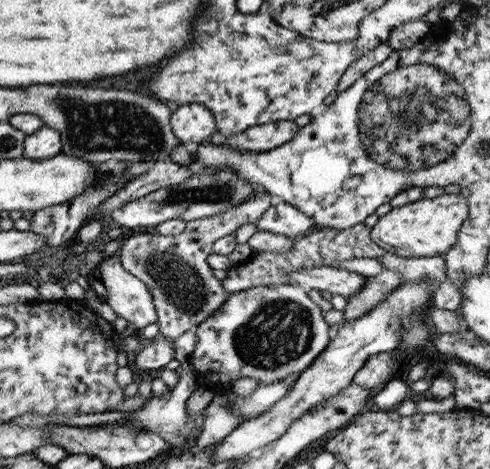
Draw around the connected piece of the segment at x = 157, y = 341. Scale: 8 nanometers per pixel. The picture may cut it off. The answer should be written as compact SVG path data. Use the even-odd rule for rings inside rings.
M157 335L151 343L145 345L135 356L135 370L147 371L151 374L161 370L169 360L173 360L171 342L173 338Z

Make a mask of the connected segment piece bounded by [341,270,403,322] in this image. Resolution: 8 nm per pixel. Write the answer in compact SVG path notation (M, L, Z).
M382 270L376 276L367 278L365 285L346 298L346 304L341 310L343 320L349 322L363 316L402 282L403 277L397 271Z

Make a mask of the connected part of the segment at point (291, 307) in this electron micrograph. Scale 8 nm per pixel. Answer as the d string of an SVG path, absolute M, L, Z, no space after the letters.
M279 284L269 285L269 286L254 286L236 293L230 293L226 298L226 301L221 304L220 307L217 307L217 310L214 310L205 320L202 320L192 331L194 332L194 346L193 351L190 354L190 359L188 363L193 366L194 376L201 376L201 378L194 378L194 384L199 387L205 387L207 384L213 384L212 388L218 382L225 384L225 382L232 382L238 378L255 378L257 382L275 382L278 379L283 379L285 376L288 376L290 373L298 374L302 370L305 370L313 359L327 346L327 343L330 341L327 336L327 323L323 321L323 312L321 309L313 303L306 293L299 287L299 285L290 285Z

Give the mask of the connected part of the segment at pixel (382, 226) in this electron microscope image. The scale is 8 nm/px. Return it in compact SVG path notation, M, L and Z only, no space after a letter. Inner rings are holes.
M446 194L435 198L419 200L391 208L370 226L370 239L384 251L402 256L417 258L439 256L454 246L459 227L467 218L467 199L459 194Z

